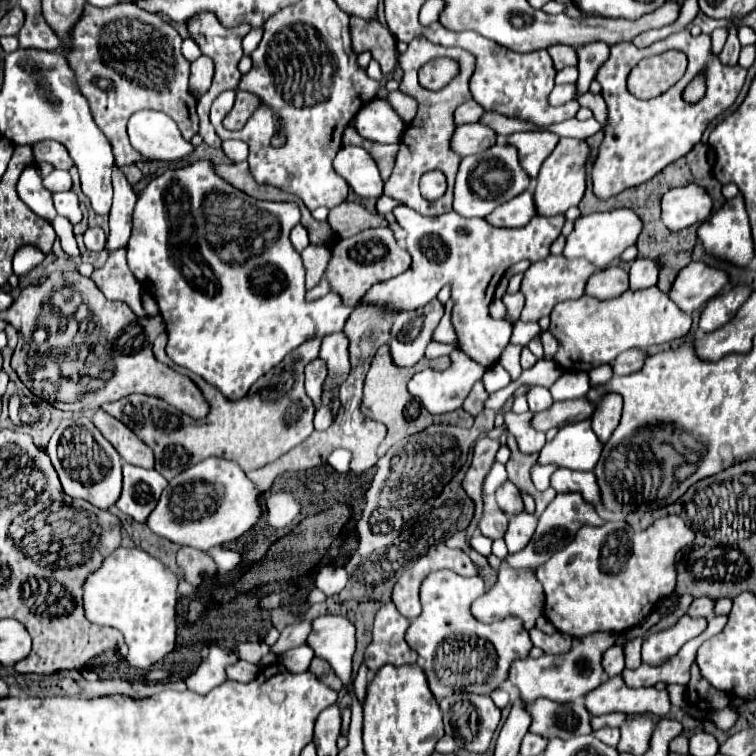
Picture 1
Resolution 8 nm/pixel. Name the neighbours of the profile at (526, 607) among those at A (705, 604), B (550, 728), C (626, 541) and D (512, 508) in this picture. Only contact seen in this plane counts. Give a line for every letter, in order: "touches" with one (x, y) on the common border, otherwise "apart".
A: apart
B: apart
C: touches (543, 590)
D: apart

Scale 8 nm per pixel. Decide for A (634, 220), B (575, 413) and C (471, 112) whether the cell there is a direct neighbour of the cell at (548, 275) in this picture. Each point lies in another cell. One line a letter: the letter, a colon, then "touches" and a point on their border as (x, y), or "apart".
A: touches (583, 257)
B: apart
C: apart

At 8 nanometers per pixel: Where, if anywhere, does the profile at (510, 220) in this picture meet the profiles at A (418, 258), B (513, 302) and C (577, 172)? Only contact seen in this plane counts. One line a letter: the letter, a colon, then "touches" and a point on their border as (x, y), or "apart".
A: touches (509, 227)
B: apart
C: touches (534, 201)

